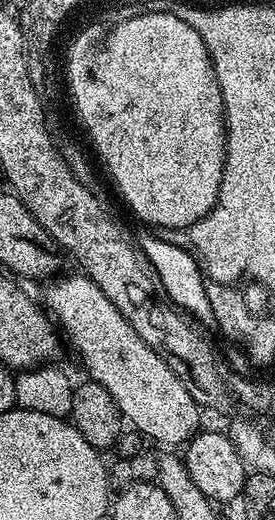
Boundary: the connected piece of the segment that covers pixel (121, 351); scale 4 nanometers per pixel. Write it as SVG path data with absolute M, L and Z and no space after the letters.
M77 275L51 279L44 304L49 315L56 318L65 343L74 344L86 367L85 375L112 394L122 411L123 421L133 431L146 438L151 436L158 444L185 445L200 428L200 406L194 401L193 391L170 369L166 359L149 348L144 338L132 330L124 314L108 302L104 290L86 275Z

